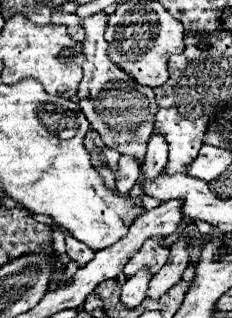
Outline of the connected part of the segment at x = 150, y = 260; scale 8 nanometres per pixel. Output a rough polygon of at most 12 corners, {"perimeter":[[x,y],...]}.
{"perimeter":[[161,238],[147,240],[123,268],[125,278],[139,270],[157,274],[169,248]]}

